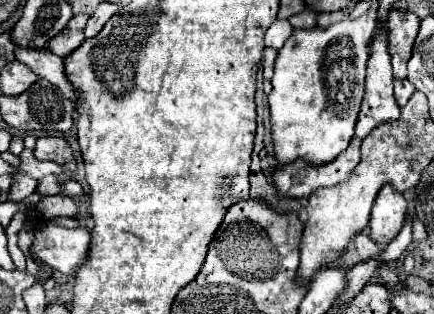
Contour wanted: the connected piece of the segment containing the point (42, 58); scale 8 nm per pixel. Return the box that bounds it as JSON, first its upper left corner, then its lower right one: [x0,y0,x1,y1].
[16,45,76,101]

